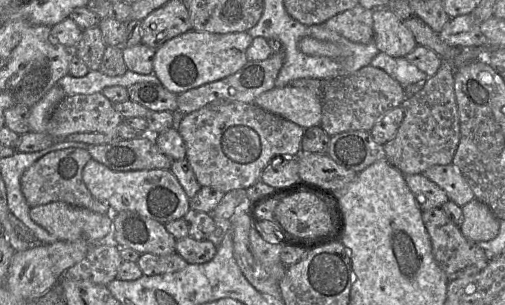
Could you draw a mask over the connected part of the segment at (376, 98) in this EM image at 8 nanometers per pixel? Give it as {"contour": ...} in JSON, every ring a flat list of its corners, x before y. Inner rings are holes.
{"contour":[[370,65,340,78,300,78,290,82,288,86,310,89,319,97,322,106,319,126,329,137,347,131,370,132,386,112,400,107,406,99,404,87,401,84,385,71]]}

